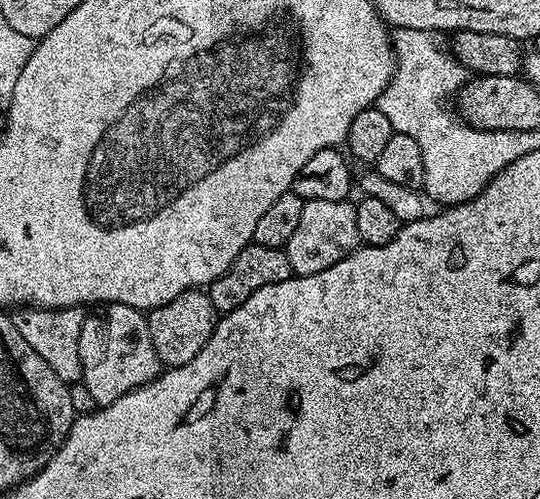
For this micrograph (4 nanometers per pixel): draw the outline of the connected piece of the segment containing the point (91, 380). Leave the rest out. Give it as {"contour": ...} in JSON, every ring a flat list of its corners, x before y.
{"contour":[[114,303,107,306,106,313,104,354,97,365,89,364,85,368,82,378,86,391,90,391,97,407,114,403,114,399,122,399,122,395,150,383,162,372,158,351,154,351,154,339,150,339,145,310,126,307,126,303]]}

